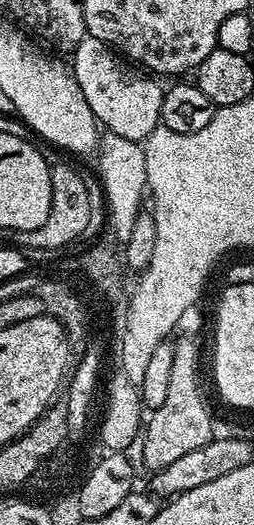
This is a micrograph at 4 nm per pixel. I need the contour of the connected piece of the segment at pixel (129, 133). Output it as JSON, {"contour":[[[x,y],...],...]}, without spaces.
{"contour":[[[89,35],[83,37],[81,43],[72,50],[72,57],[74,78],[92,111],[95,122],[111,133],[139,143],[145,142],[150,132],[159,128],[164,89],[154,82],[157,80],[153,76],[143,75],[137,68],[127,64],[110,46]]]}

